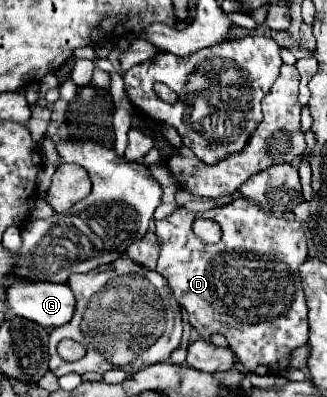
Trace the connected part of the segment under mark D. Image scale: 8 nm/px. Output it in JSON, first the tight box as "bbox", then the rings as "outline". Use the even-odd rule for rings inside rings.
{"bbox":[156,198,308,372],"outline":[[[238,198],[226,206],[218,206],[206,212],[190,212],[186,208],[174,210],[168,218],[156,222],[156,234],[160,240],[160,260],[156,272],[162,274],[180,306],[188,310],[190,324],[202,338],[222,334],[238,360],[254,372],[258,364],[266,364],[270,370],[284,370],[288,356],[294,348],[308,344],[308,308],[298,276],[298,266],[308,258],[306,236],[296,220],[284,220],[262,212],[254,202]],[[196,218],[212,218],[222,226],[222,238],[218,244],[204,244],[192,232]]]}

